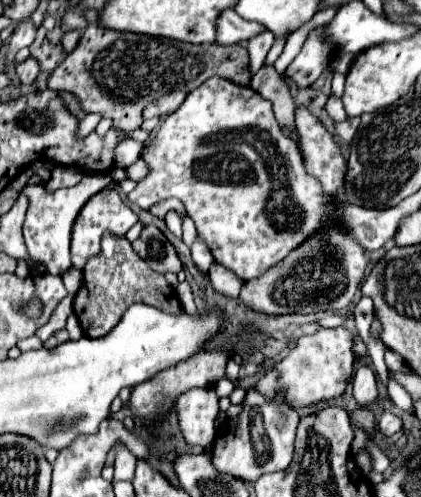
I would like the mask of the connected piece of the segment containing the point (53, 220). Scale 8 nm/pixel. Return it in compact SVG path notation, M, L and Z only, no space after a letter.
M86 174L80 184L72 188L60 188L54 192L48 192L44 184L28 184L22 194L28 198L28 212L24 222L24 242L28 248L28 256L32 262L44 262L48 266L50 274L64 274L70 264L70 240L72 240L72 228L74 222L94 194L98 194L108 182L112 180L110 174Z

